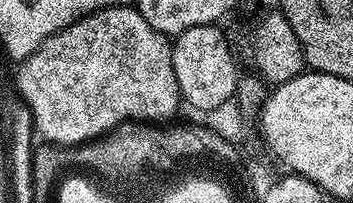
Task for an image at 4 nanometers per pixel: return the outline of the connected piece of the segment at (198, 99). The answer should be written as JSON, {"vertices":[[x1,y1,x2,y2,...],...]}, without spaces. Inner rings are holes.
{"vertices":[[211,23,195,25,195,29,187,29,172,40,171,65,175,69,175,81,179,81,182,100,197,111,213,111,237,94,237,63,219,28]]}

